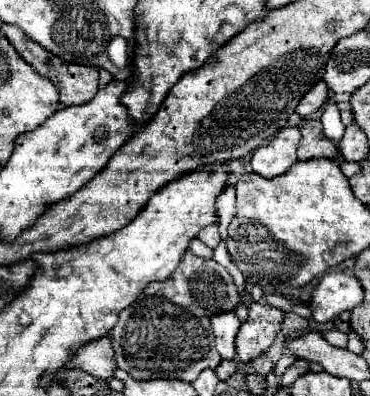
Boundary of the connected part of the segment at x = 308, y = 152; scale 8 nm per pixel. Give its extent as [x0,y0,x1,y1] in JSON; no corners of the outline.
[297,120,335,160]

